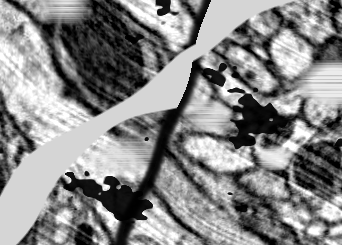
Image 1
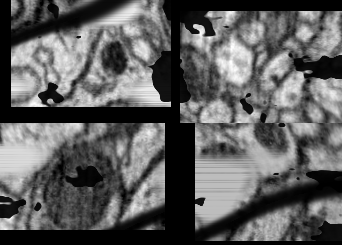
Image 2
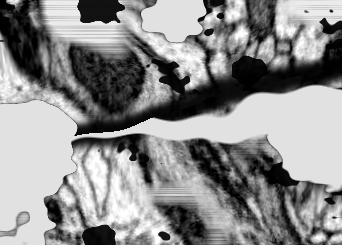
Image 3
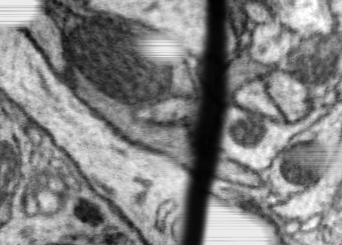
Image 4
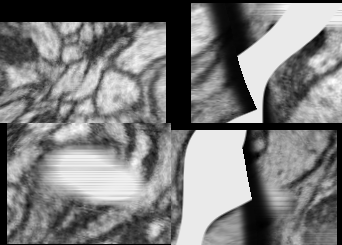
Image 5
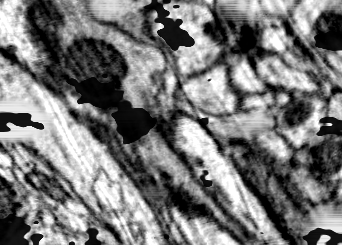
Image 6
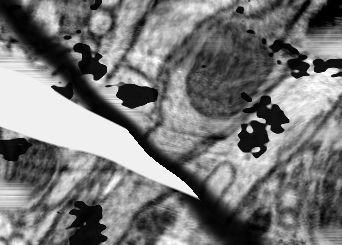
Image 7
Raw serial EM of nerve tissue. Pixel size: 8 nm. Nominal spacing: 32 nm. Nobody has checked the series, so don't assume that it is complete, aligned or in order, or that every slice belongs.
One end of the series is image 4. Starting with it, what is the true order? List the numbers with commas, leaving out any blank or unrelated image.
4, 2, 1, 7, 3, 5, 6

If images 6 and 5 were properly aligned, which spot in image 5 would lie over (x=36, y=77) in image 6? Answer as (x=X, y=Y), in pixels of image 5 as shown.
(x=296, y=103)

